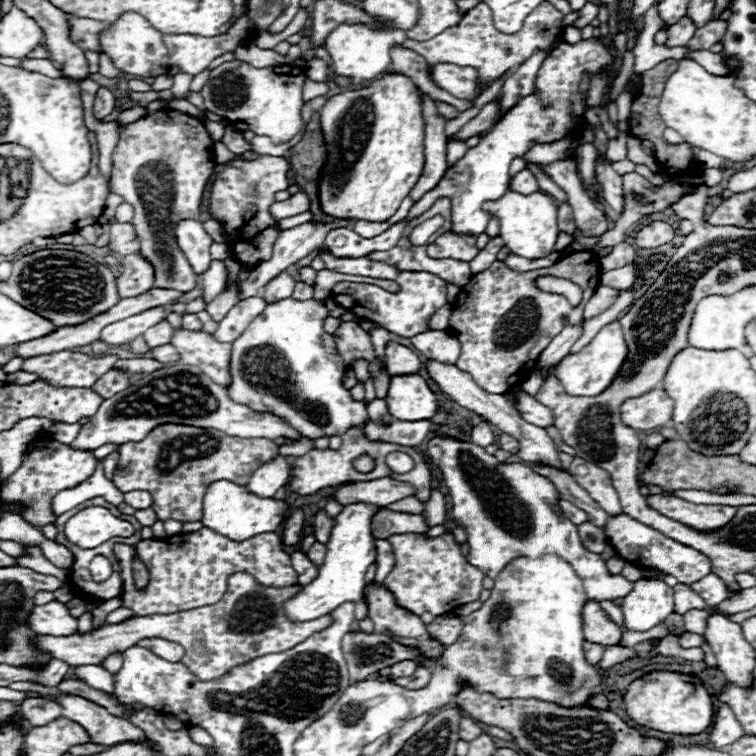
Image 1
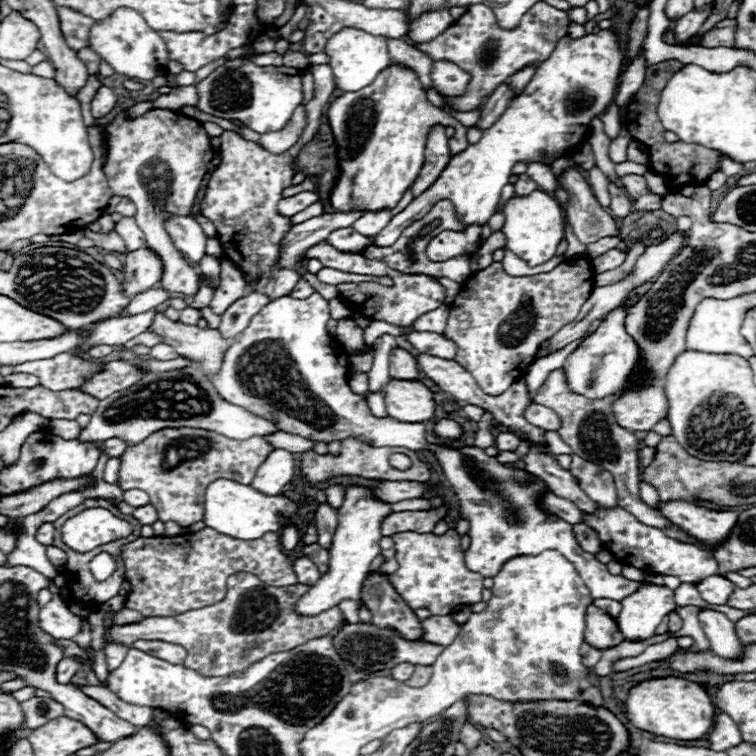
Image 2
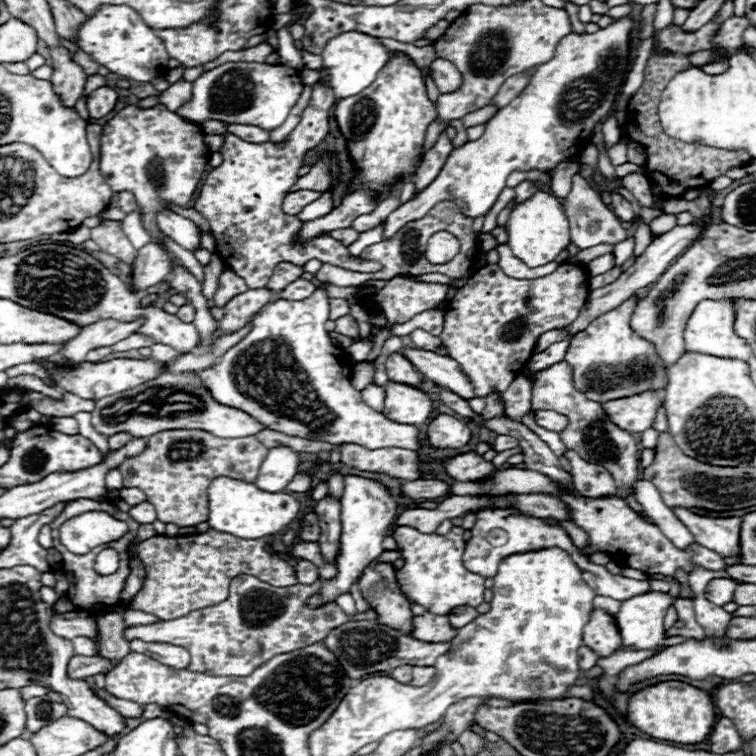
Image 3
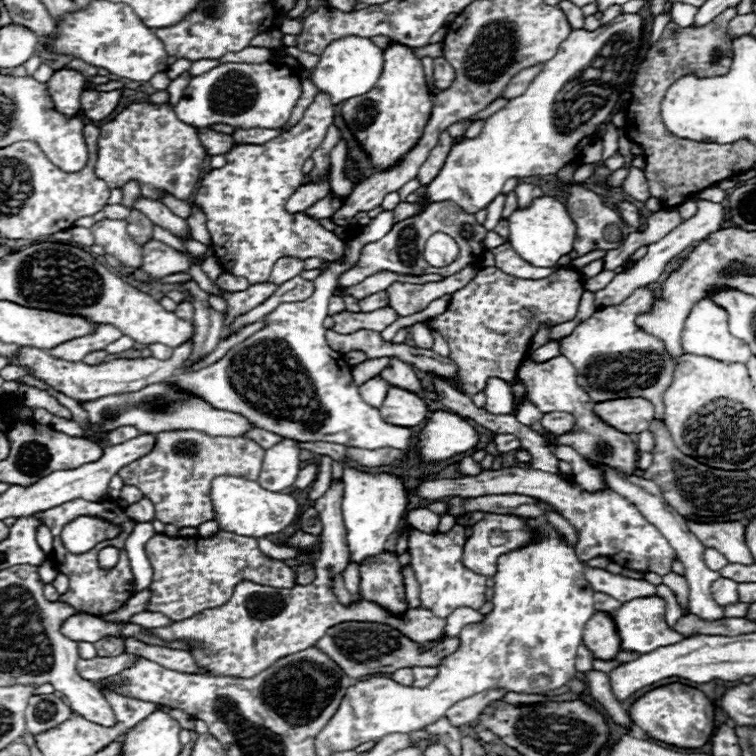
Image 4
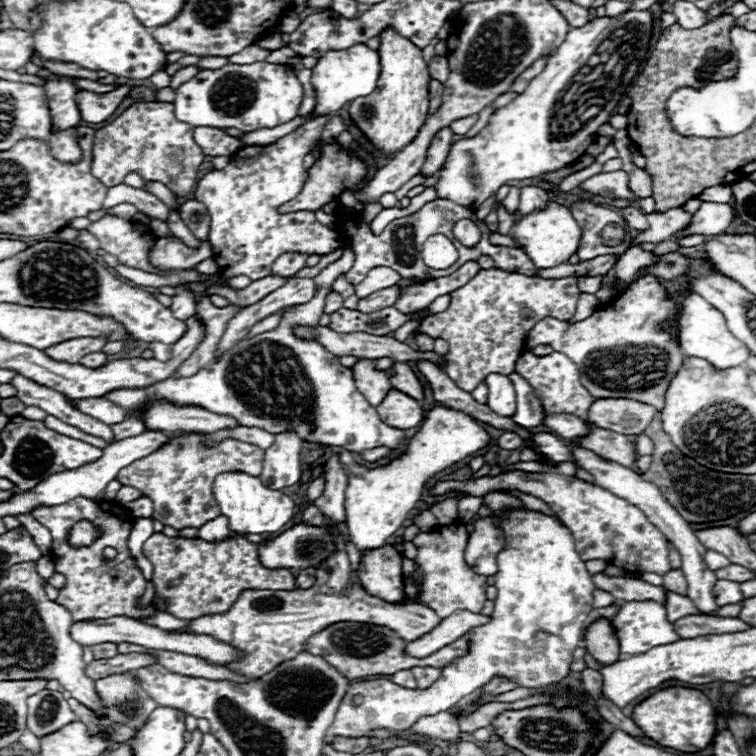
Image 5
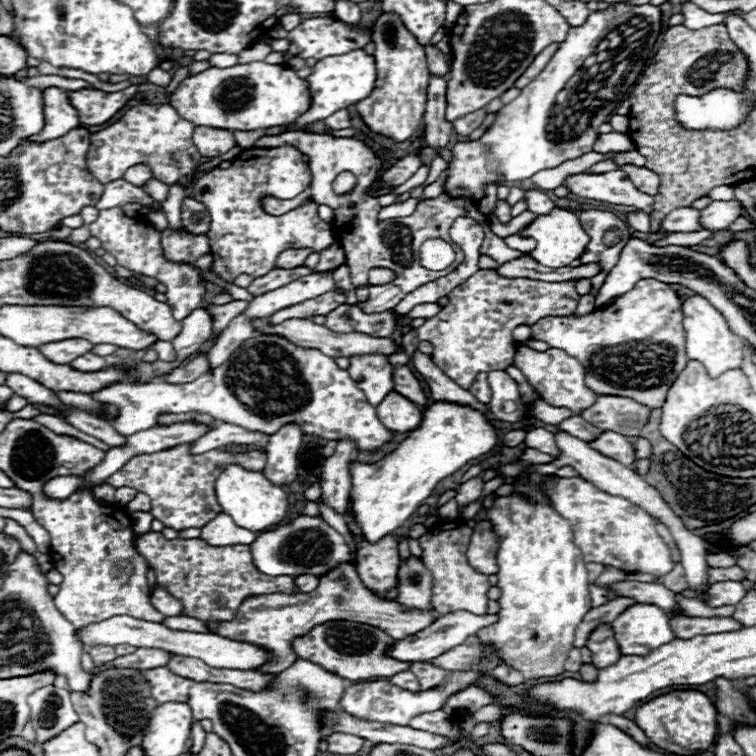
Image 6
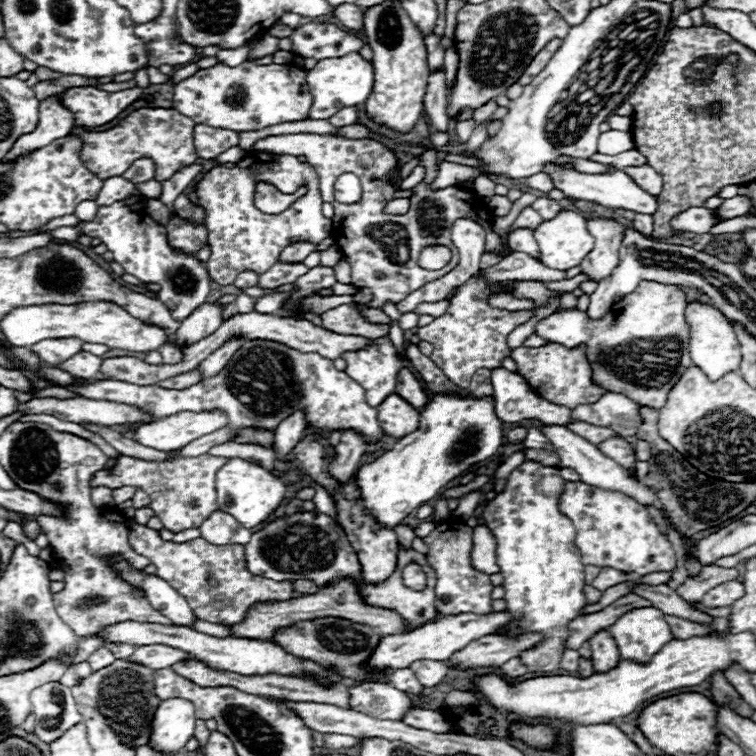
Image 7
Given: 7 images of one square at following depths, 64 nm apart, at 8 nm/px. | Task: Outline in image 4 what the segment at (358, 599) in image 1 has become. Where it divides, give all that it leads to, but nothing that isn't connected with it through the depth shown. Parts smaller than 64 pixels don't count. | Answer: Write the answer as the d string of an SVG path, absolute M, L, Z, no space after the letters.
M344 466L344 498L342 498L342 516L346 526L346 540L350 556L356 562L362 562L368 556L374 556L384 550L386 540L394 534L404 520L410 504L410 490L404 484L404 478L394 472L368 474L356 468Z

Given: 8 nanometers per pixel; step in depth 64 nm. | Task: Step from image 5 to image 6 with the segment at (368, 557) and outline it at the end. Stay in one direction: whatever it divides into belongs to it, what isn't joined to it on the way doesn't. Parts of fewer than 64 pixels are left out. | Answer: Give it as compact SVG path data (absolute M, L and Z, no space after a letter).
M350 530L352 534L352 540L356 544L356 570L358 570L358 576L360 580L364 582L364 586L372 592L378 592L382 596L386 596L388 600L396 598L396 590L392 590L392 586L396 584L396 572L398 572L398 566L400 566L400 556L398 556L398 542L392 534L384 536L380 542L376 544L370 544L366 542L362 530Z

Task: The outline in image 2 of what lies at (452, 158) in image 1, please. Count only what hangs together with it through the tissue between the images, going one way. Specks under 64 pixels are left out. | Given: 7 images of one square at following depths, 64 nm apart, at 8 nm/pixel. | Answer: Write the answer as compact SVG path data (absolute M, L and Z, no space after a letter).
M396 64L384 68L368 88L336 98L328 108L328 120L340 148L338 160L342 170L330 196L334 210L350 210L354 206L364 208L366 212L384 206L394 208L424 164L424 146L428 130L434 124L455 129L454 136L448 140L452 154L458 154L468 146L467 128L428 102L414 70Z

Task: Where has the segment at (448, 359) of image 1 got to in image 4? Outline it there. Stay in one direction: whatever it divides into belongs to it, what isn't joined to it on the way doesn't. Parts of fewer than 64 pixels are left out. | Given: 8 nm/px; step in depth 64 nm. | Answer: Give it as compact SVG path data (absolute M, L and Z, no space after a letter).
M414 324L414 326L410 328L410 336L412 336L412 340L416 342L416 348L424 348L424 350L430 350L430 348L432 348L434 338L432 338L432 334L426 330L424 324Z

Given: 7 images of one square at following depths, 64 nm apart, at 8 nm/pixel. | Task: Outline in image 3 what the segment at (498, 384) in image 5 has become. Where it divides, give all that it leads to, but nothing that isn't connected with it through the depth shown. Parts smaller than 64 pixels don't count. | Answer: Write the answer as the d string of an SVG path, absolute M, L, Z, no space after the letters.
M492 390L492 392L486 396L486 408L482 410L482 416L484 416L484 418L492 418L492 416L500 416L502 412L504 412L504 406L502 406L502 402L500 402L500 394Z

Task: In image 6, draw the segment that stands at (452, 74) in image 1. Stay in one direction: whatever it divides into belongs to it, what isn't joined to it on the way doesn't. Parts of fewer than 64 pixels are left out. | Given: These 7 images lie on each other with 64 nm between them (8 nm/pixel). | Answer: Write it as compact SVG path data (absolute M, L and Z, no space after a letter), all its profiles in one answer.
M426 44L426 58L428 58L428 68L434 76L446 76L448 74L448 64L444 60L444 54L436 46Z

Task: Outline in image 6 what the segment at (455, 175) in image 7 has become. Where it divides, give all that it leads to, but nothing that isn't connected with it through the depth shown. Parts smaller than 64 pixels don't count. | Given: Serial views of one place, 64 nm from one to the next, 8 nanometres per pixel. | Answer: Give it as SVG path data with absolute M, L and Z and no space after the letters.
M446 170L438 176L438 180L436 182L432 182L430 186L424 186L424 192L422 192L422 198L436 198L438 194L442 194L444 192L444 182L446 182Z

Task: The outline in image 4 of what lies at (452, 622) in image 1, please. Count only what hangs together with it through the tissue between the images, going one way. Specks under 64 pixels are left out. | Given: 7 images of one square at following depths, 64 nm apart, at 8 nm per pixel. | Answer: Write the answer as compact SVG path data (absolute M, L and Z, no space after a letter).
M332 480L330 488L322 498L314 502L314 508L320 514L322 522L322 550L316 562L316 580L308 586L294 586L294 588L270 588L252 582L240 582L232 594L232 600L224 604L224 608L204 610L200 616L192 616L188 620L174 622L166 628L152 628L164 640L200 640L202 648L192 650L196 662L202 668L212 670L214 674L222 676L236 676L236 678L252 678L266 668L270 668L276 660L296 654L300 650L310 648L324 632L342 622L378 622L388 624L402 632L412 642L426 642L436 640L442 634L446 624L444 618L434 616L428 608L408 608L402 616L392 616L386 608L366 598L344 606L338 602L332 582L336 574L344 574L348 566L348 544L346 544L346 528L342 518L342 494L344 482Z

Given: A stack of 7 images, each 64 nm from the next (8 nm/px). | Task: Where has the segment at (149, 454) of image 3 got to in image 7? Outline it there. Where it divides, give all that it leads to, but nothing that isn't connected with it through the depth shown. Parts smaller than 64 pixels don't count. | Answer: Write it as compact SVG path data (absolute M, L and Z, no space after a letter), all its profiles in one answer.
M122 456L110 470L100 470L90 478L90 488L106 486L120 488L132 486L148 492L150 508L162 520L164 528L170 532L182 532L188 528L198 528L206 516L216 508L216 472L226 464L226 458L216 456L198 456L198 458L174 458L166 462L146 462L138 458Z

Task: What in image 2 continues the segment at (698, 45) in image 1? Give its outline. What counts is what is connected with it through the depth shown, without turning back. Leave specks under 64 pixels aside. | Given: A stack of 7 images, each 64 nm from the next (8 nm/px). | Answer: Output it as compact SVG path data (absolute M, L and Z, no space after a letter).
M728 18L720 24L716 24L716 28L712 32L708 32L708 36L704 36L702 46L706 48L716 48L716 46L726 46L726 48L734 48L736 44L736 18Z

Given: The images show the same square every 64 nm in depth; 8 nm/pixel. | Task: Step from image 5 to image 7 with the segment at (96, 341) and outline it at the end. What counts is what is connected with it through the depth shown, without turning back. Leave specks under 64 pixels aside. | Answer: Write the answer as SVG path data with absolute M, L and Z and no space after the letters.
M78 338L46 339L32 344L30 350L46 364L60 364L60 360L66 360L68 356L80 352L82 342Z

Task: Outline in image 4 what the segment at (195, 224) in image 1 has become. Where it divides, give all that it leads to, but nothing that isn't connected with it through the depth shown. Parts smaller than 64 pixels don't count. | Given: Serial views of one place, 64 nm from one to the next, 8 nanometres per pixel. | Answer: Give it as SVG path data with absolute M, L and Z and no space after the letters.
M138 196L138 200L134 202L134 208L140 210L142 214L146 214L154 224L170 230L172 234L180 236L182 232L188 232L188 226L186 226L186 220L172 214L160 200L150 200L150 198L144 198L144 196Z

